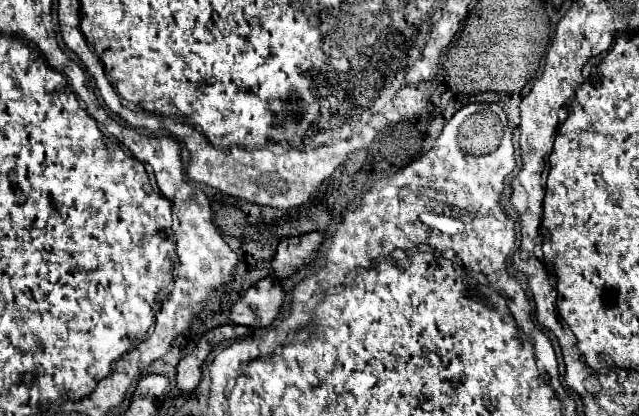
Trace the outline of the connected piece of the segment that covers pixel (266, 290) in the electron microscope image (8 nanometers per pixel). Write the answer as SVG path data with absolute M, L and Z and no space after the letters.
M271 277L261 279L245 291L243 297L231 307L229 321L245 327L267 327L279 313L283 303L283 289Z

